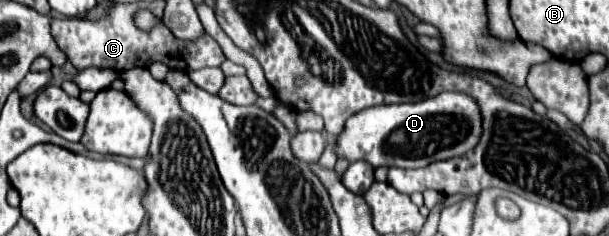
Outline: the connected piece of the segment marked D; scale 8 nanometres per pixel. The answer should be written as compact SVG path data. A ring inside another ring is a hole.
M441 93L437 97L425 99L421 103L403 103L403 105L377 105L361 109L359 113L351 115L343 131L335 137L335 155L347 159L349 163L365 161L371 167L403 167L403 169L417 169L427 167L429 163L459 157L471 151L481 137L481 111L477 103L463 95L463 93Z

